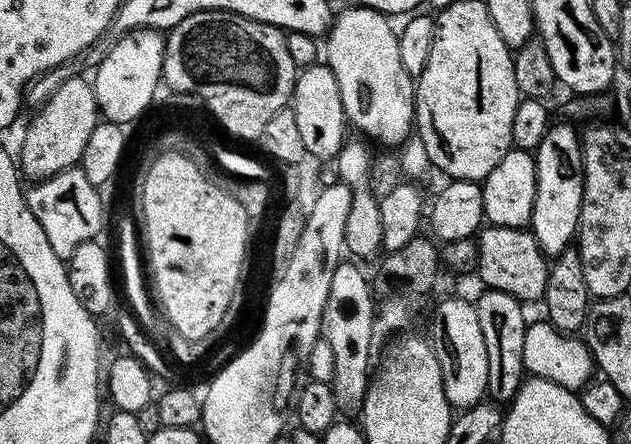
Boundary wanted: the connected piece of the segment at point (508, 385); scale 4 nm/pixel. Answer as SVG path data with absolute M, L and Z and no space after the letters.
M482 290L482 295L475 299L479 329L483 329L483 337L487 345L487 363L489 365L489 391L495 393L498 400L512 401L517 396L523 376L526 374L523 361L523 343L527 318L521 312L522 300L515 298L511 293Z

